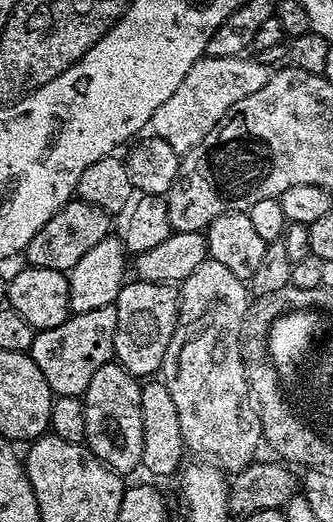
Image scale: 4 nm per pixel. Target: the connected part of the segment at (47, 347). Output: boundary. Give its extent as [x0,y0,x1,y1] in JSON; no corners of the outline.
[29,305,117,397]

